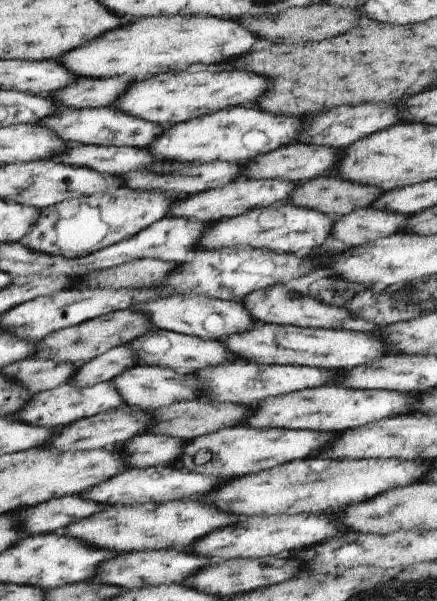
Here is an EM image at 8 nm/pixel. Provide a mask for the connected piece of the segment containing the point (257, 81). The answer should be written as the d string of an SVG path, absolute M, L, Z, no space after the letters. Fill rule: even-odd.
M238 70L177 71L156 74L145 80L131 81L127 90L111 102L123 114L168 126L235 106L251 106L269 90L269 80Z

